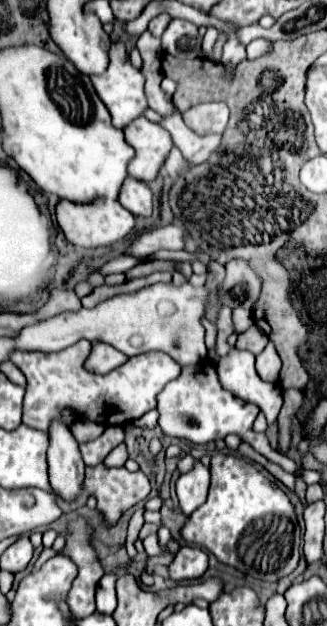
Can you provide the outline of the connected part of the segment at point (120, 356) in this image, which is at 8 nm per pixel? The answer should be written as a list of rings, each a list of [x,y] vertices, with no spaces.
[[[94,343],[92,345],[92,353],[86,359],[86,369],[94,371],[94,373],[108,373],[116,367],[120,367],[128,357],[124,353],[118,353],[114,347],[110,345],[102,345],[102,343]]]

